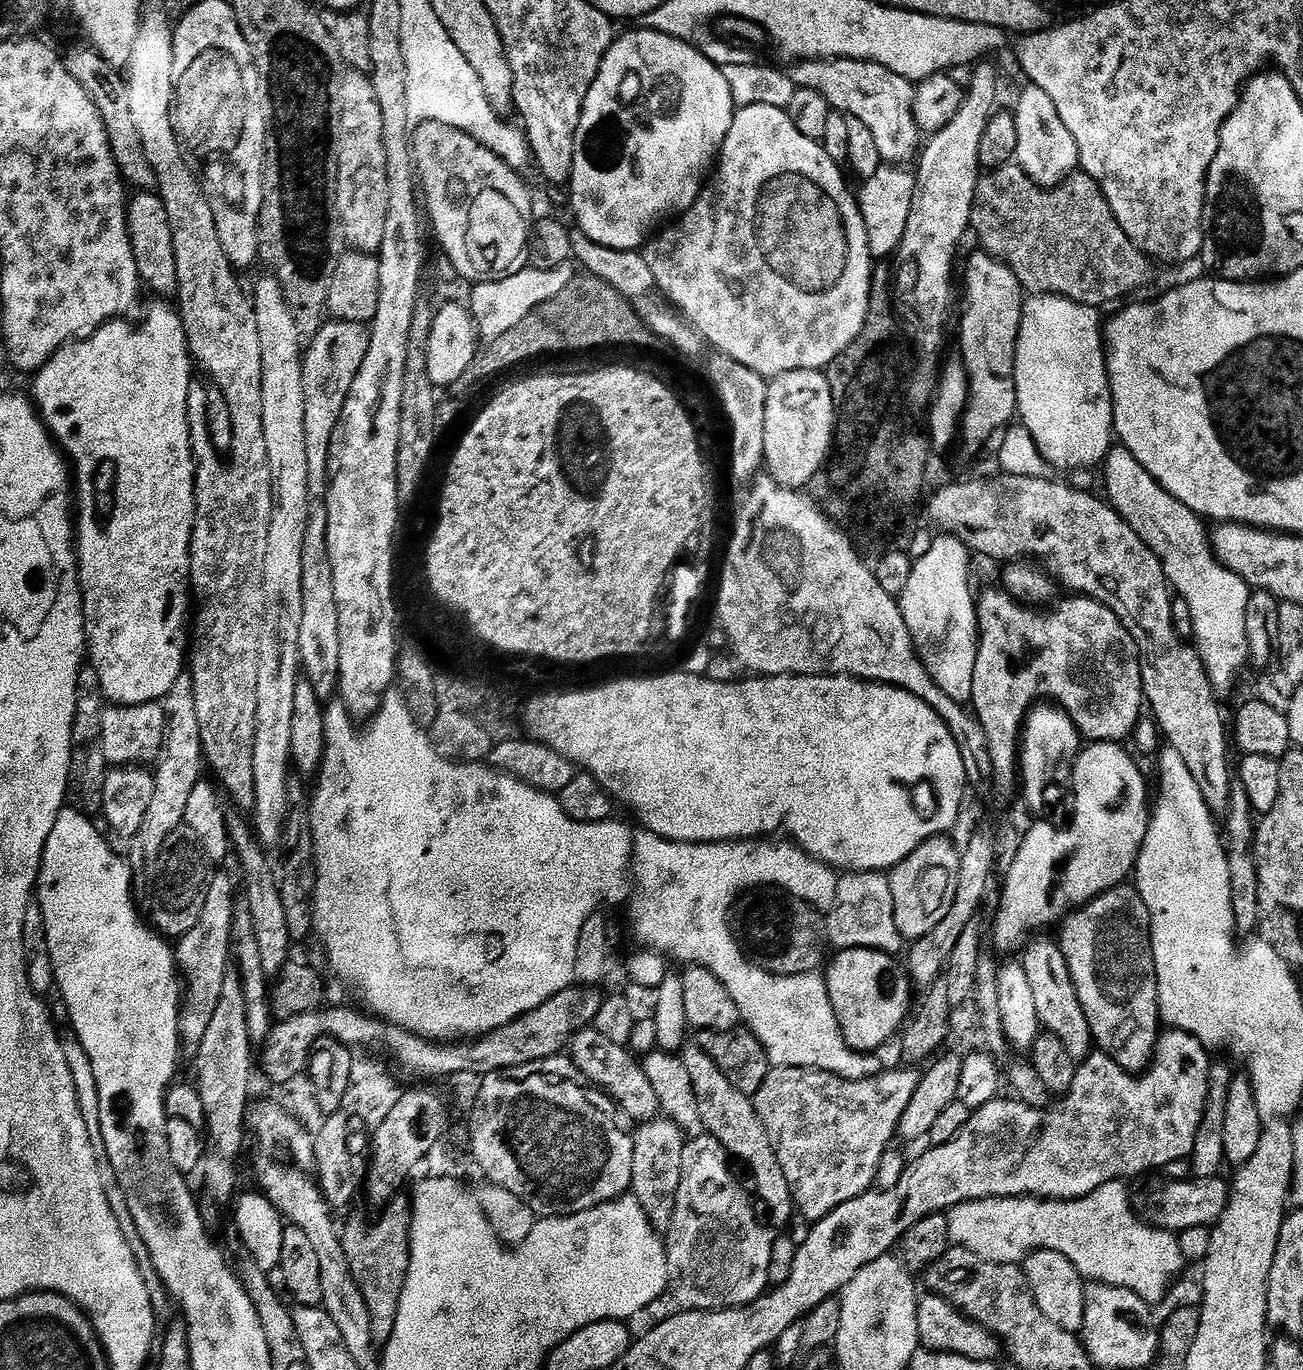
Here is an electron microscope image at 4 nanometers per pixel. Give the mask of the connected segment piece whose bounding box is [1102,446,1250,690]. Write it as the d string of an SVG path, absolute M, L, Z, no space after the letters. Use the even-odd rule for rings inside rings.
M1123 446L1108 449L1102 461L1106 499L1116 513L1150 546L1162 562L1164 577L1175 595L1190 606L1191 639L1213 689L1228 688L1236 680L1240 667L1249 663L1246 634L1246 606L1250 595L1248 583L1226 570L1212 552L1205 521L1190 506L1178 502Z

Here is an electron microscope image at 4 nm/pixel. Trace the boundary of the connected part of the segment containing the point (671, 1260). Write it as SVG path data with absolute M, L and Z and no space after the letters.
M699 1134L700 1136L696 1136L687 1141L684 1145L684 1149L682 1150L682 1176L681 1176L681 1185L678 1186L678 1194L677 1194L677 1202L674 1203L674 1214L673 1214L673 1220L670 1222L670 1226L668 1230L666 1231L666 1251L668 1254L668 1286L670 1289L670 1296L673 1296L674 1299L677 1300L678 1303L680 1303L679 1307L684 1310L691 1310L694 1312L716 1312L719 1308L743 1308L745 1304L753 1304L755 1300L757 1300L760 1296L765 1295L766 1289L769 1287L768 1282L768 1271L770 1270L770 1254L772 1253L772 1242L774 1239L773 1233L768 1233L766 1229L763 1228L762 1225L759 1224L758 1221L756 1221L756 1212L754 1209L752 1209L753 1201L750 1199L748 1201L748 1196L746 1193L743 1192L742 1189L740 1189L740 1184L738 1181L735 1180L734 1177L732 1177L732 1172L730 1169L728 1169L728 1163L730 1163L730 1157L728 1155L728 1151L723 1148L721 1144L715 1138L712 1136L709 1136L707 1134Z

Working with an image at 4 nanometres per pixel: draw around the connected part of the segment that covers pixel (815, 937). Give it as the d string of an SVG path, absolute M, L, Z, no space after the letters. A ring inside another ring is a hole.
M749 890L732 905L732 935L751 963L774 976L815 972L825 963L826 920L803 900L779 890Z

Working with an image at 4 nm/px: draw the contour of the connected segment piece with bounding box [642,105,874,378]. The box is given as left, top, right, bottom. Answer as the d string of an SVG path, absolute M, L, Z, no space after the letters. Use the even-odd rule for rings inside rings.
M766 105L737 107L736 115L732 117L730 130L726 134L723 146L720 147L718 171L711 177L710 186L701 188L700 197L696 199L694 206L690 206L690 210L675 221L676 229L665 227L657 231L642 249L646 266L650 266L650 274L654 274L654 282L659 295L664 295L669 300L667 303L673 309L679 310L683 319L687 320L711 347L713 344L712 348L717 353L728 356L734 362L742 363L743 366L748 366L750 370L756 371L765 378L781 376L790 370L827 369L828 365L834 362L834 358L838 358L838 354L842 354L842 350L846 350L846 346L850 346L850 342L854 342L854 338L862 334L862 326L866 322L866 314L870 306L874 257L870 254L866 222L860 213L857 197L853 189L852 192L848 189L848 184L844 181L840 169L842 169L841 165L826 154L821 141L802 134L790 120L785 109ZM786 170L800 170L800 172L806 172L806 176L810 176L812 180L822 182L822 188L834 198L840 212L844 214L844 218L838 218L834 204L812 186L810 186L810 200L806 202L802 198L796 198L796 194L794 196L772 194L770 198L764 200L762 204L764 226L772 228L772 220L774 224L780 224L780 226L774 226L770 234L772 244L774 242L782 244L780 248L774 248L772 262L790 278L792 278L792 270L800 268L800 272L804 274L802 276L796 274L794 282L786 278L782 272L778 272L766 260L766 256L760 256L760 252L754 246L750 224L748 224L748 218L752 216L752 210L756 208L754 198L760 184L772 174L786 172ZM780 210L784 210L784 216L788 214L788 210L790 210L790 216L792 216L792 210L796 210L796 214L802 214L802 224L796 222L796 226L802 226L802 230L788 228L786 218L784 218L784 224L780 218L776 222L776 218L772 218L772 212L780 212ZM796 256L802 256L800 260L804 260L800 262L800 266L796 264Z

